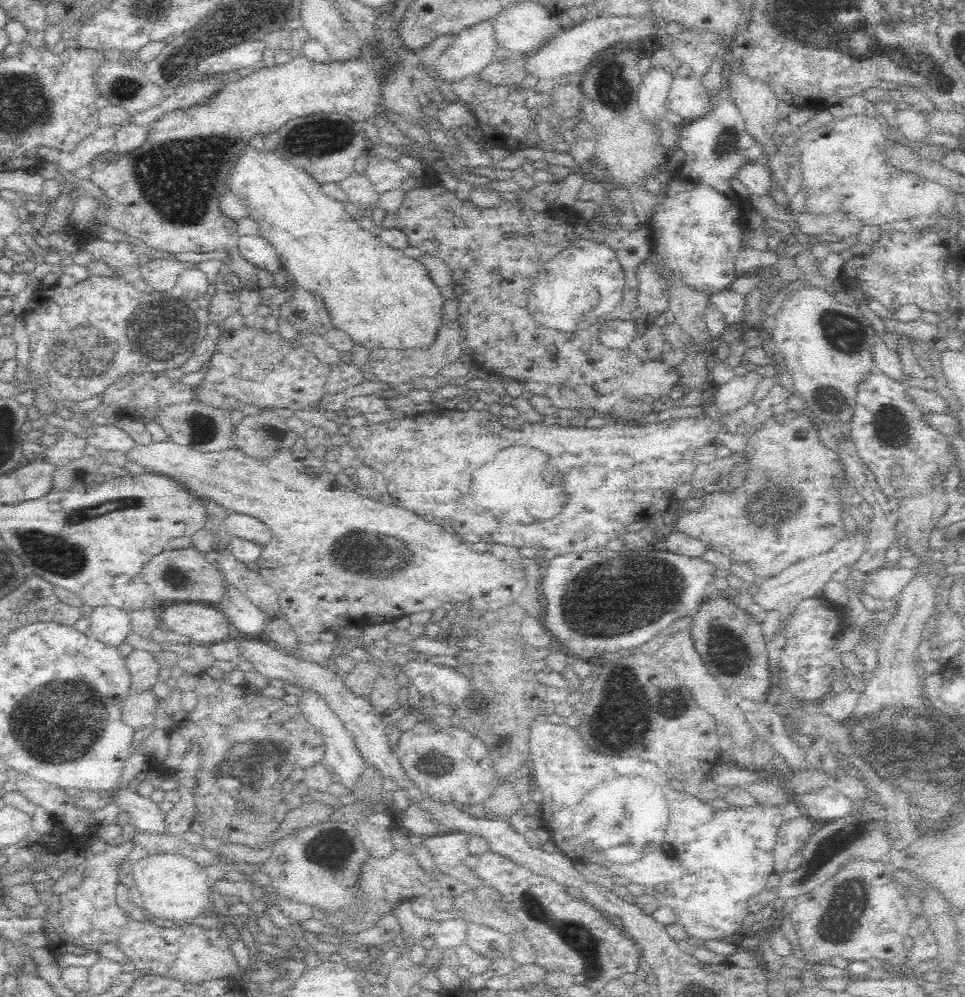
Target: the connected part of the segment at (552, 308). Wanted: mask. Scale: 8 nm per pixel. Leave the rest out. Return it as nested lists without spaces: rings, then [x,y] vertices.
[[[573,240],[562,249],[554,258],[548,258],[542,264],[542,270],[534,278],[528,294],[528,310],[534,316],[534,320],[546,328],[560,330],[560,332],[572,332],[572,290],[578,290],[582,284],[594,284],[598,288],[600,300],[594,310],[585,313],[590,323],[594,324],[602,316],[606,316],[610,310],[615,310],[621,299],[623,272],[618,266],[615,254],[603,244],[589,240]]]

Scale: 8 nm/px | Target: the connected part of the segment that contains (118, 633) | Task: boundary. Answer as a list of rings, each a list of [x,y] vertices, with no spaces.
[[[96,605],[92,608],[89,617],[92,636],[114,647],[123,643],[130,633],[128,614],[112,605]]]

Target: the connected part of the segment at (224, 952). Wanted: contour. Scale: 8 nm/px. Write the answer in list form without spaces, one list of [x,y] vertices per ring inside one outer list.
[[[92,840],[86,843],[85,850],[85,877],[70,888],[66,894],[60,897],[61,909],[58,912],[47,913],[47,920],[42,927],[42,932],[48,938],[47,948],[51,953],[58,951],[70,951],[74,954],[94,953],[101,944],[113,943],[122,950],[123,958],[134,962],[136,973],[154,973],[156,975],[176,975],[188,981],[203,981],[216,977],[228,978],[236,976],[240,979],[247,976],[247,971],[240,966],[236,954],[228,945],[228,937],[222,928],[209,930],[201,924],[192,926],[162,928],[152,922],[136,922],[125,910],[120,909],[115,901],[116,887],[120,870],[114,866],[118,862],[106,860],[106,848],[110,843],[103,840]]]

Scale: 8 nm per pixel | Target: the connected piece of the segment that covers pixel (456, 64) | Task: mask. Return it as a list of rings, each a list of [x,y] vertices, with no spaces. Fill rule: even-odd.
[[[491,20],[471,26],[457,34],[435,60],[436,78],[444,84],[452,84],[475,76],[494,60],[497,49]]]

